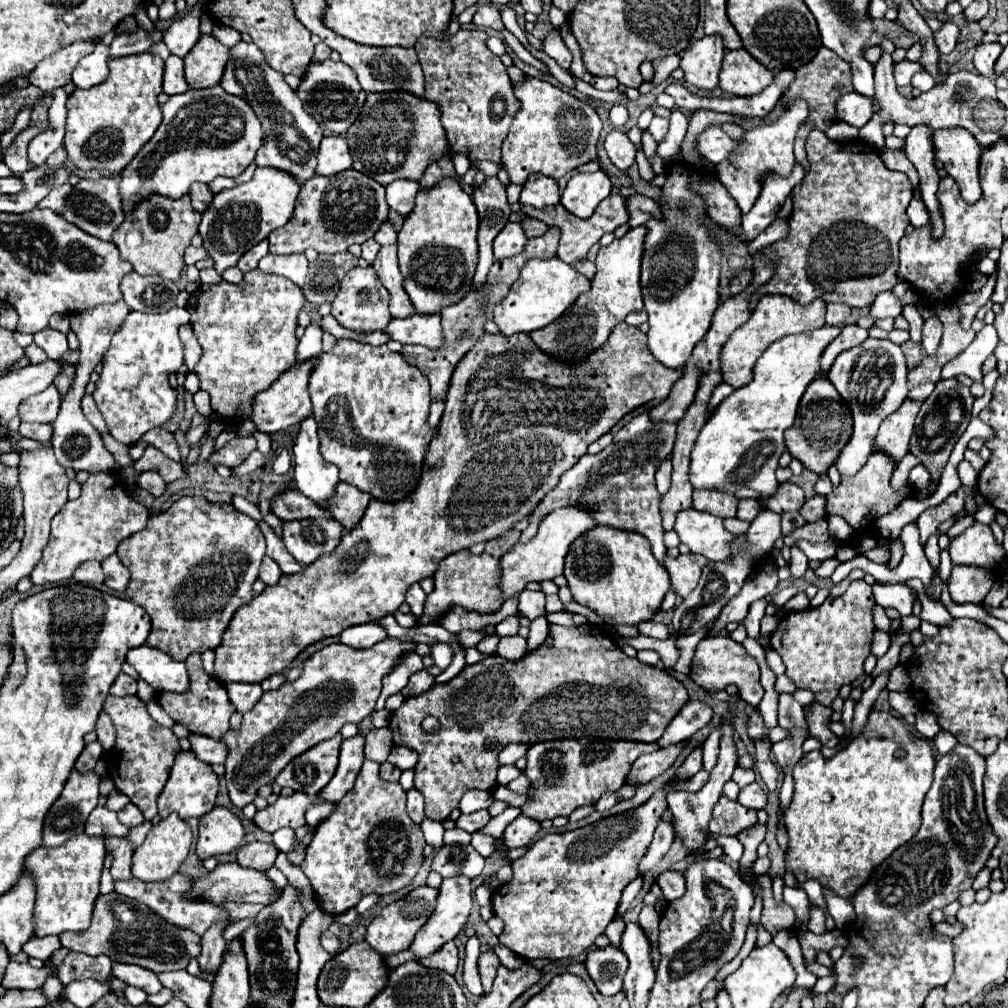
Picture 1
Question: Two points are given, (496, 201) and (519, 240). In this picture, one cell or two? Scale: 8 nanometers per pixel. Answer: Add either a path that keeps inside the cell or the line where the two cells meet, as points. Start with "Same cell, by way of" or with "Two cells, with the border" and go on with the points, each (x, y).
Two cells, with the border (495, 261), (493, 252), (493, 242), (495, 241), (495, 238), (499, 235), (499, 232), (503, 230), (505, 224), (507, 224), (507, 222), (509, 221)

